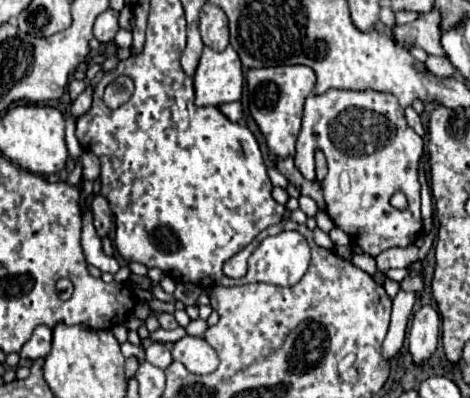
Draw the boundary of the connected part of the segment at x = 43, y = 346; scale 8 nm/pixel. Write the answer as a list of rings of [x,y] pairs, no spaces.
[[[40,325],[34,329],[32,337],[24,343],[22,351],[20,351],[20,357],[22,359],[44,359],[48,353],[50,353],[50,327],[46,325]]]

